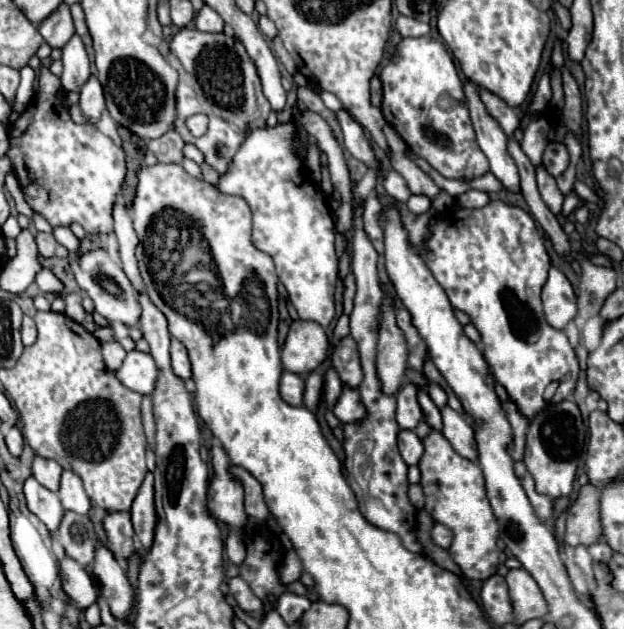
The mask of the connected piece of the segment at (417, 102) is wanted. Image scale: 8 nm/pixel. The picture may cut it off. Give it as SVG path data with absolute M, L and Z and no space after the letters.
M429 35L401 39L393 59L379 77L383 81L383 117L413 153L427 159L449 179L475 179L489 171L487 159L475 141L463 83L453 57L441 41Z

